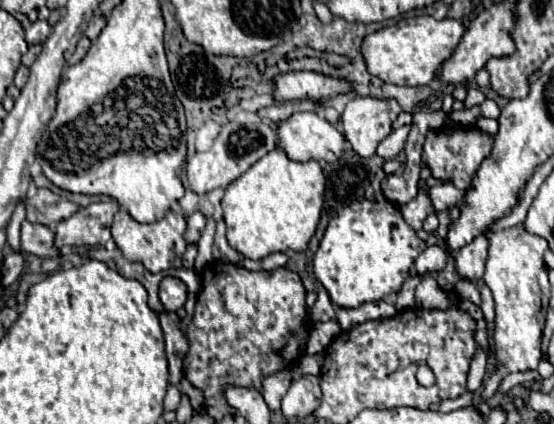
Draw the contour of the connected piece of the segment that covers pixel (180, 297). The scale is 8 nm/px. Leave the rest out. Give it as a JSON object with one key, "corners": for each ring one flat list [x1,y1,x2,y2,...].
{"corners":[[165,277,159,287,159,299,167,311,177,311,187,301,187,287,179,277]]}

